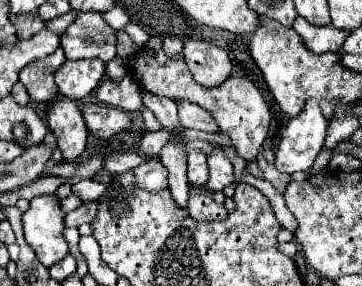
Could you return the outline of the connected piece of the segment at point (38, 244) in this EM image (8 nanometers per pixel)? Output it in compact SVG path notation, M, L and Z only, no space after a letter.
M56 195L34 197L30 201L30 209L22 215L26 243L34 249L44 267L52 267L68 255L62 215Z

